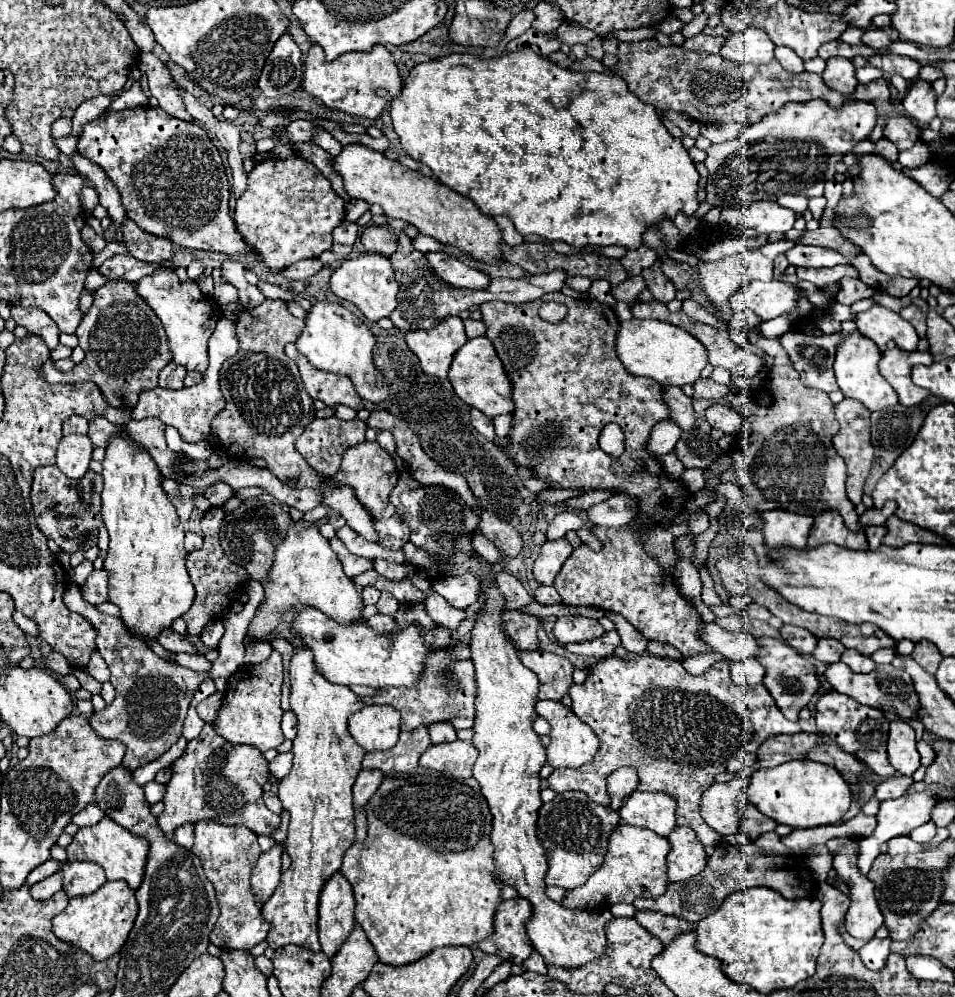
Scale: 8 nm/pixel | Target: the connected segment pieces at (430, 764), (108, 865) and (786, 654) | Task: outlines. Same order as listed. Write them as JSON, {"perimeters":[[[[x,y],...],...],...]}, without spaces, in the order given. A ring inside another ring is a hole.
{"perimeters":[[[[449,742],[449,744],[435,744],[423,752],[419,766],[437,770],[447,778],[467,780],[473,776],[473,764],[477,760],[477,748],[473,742]]],[[[105,816],[95,826],[79,828],[79,832],[73,836],[73,842],[65,850],[67,850],[69,862],[75,862],[75,860],[97,862],[103,866],[107,880],[125,880],[131,888],[137,890],[137,886],[143,880],[143,868],[145,868],[145,860],[149,852],[149,842],[145,838],[133,836],[129,830],[117,826],[117,822]]],[[[759,638],[759,642],[763,646],[763,650],[759,654],[759,662],[765,666],[765,672],[767,672],[763,684],[769,690],[769,694],[773,696],[773,700],[779,706],[779,710],[783,712],[783,716],[789,720],[797,720],[799,710],[809,704],[811,696],[817,692],[817,686],[819,686],[815,666],[809,660],[805,660],[799,652],[795,652],[791,646],[787,646],[785,642],[779,642],[773,638]]]]}

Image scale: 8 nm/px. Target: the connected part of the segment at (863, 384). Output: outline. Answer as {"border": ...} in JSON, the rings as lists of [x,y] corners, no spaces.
{"border":[[[855,330],[851,336],[847,336],[845,340],[841,340],[841,346],[837,350],[835,364],[833,364],[835,378],[837,378],[837,384],[839,384],[841,392],[847,398],[859,400],[869,410],[887,410],[889,406],[893,406],[893,404],[899,402],[895,390],[889,386],[889,382],[885,382],[885,378],[881,378],[879,360],[881,360],[879,348],[869,338],[861,336]]]}

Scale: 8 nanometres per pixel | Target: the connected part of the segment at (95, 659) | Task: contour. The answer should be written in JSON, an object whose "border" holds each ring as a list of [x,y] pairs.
{"border":[[[95,652],[89,660],[89,666],[87,666],[87,672],[97,680],[97,682],[107,682],[109,680],[109,668],[105,666],[105,660],[101,658],[99,652]]]}

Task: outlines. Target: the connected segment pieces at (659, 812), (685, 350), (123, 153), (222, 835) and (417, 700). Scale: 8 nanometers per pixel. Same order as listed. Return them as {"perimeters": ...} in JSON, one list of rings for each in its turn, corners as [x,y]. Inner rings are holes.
{"perimeters":[[[[633,792],[621,806],[619,816],[625,824],[643,826],[659,836],[667,836],[675,828],[675,800],[665,792]]],[[[627,320],[617,330],[617,358],[633,376],[653,378],[661,386],[693,384],[707,366],[705,346],[683,328],[659,320]]],[[[137,106],[121,112],[111,110],[107,116],[101,116],[83,126],[77,152],[97,162],[107,172],[121,194],[127,216],[145,232],[165,236],[173,244],[193,250],[215,250],[229,256],[251,252],[251,248],[237,232],[233,218],[229,216],[229,182],[219,150],[199,124],[181,122],[165,114],[165,110],[153,106]]],[[[213,820],[195,822],[195,844],[193,852],[201,858],[207,878],[213,882],[221,916],[211,930],[211,944],[219,948],[239,948],[251,950],[255,944],[265,940],[269,926],[261,918],[261,906],[255,902],[249,886],[251,868],[261,856],[261,848],[257,844],[257,834],[245,826],[223,826]]],[[[437,650],[437,652],[429,654],[429,662],[425,662],[425,674],[421,676],[421,680],[413,688],[381,688],[379,694],[367,696],[363,702],[365,704],[389,704],[389,706],[393,706],[401,714],[401,730],[415,730],[417,726],[429,726],[433,722],[451,720],[455,716],[473,718],[473,714],[475,714],[473,700],[475,700],[473,662],[471,660],[457,660],[457,662],[453,662],[453,660],[449,660],[445,650]]]]}

